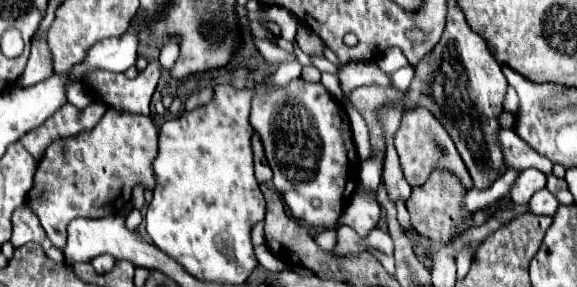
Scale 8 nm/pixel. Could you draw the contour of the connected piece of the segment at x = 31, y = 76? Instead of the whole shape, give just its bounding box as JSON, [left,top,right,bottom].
[18,37,52,85]

